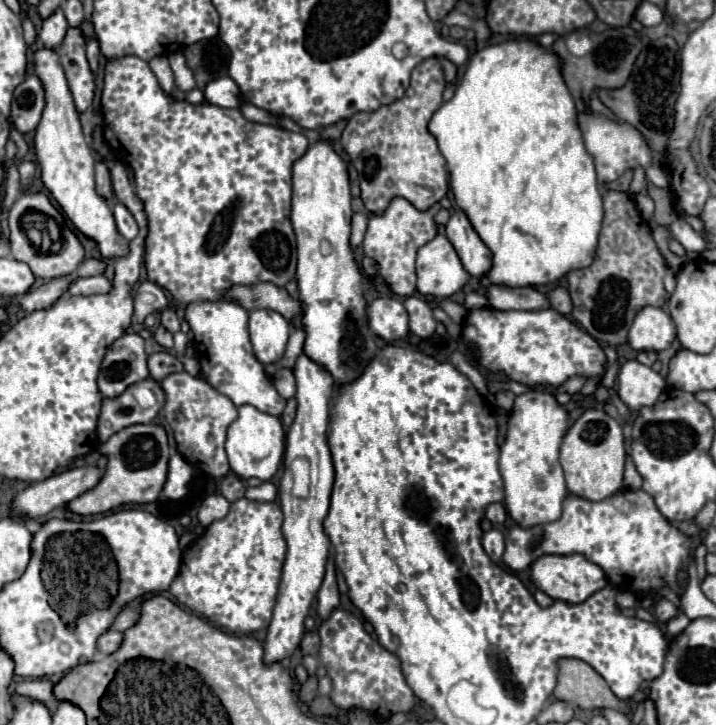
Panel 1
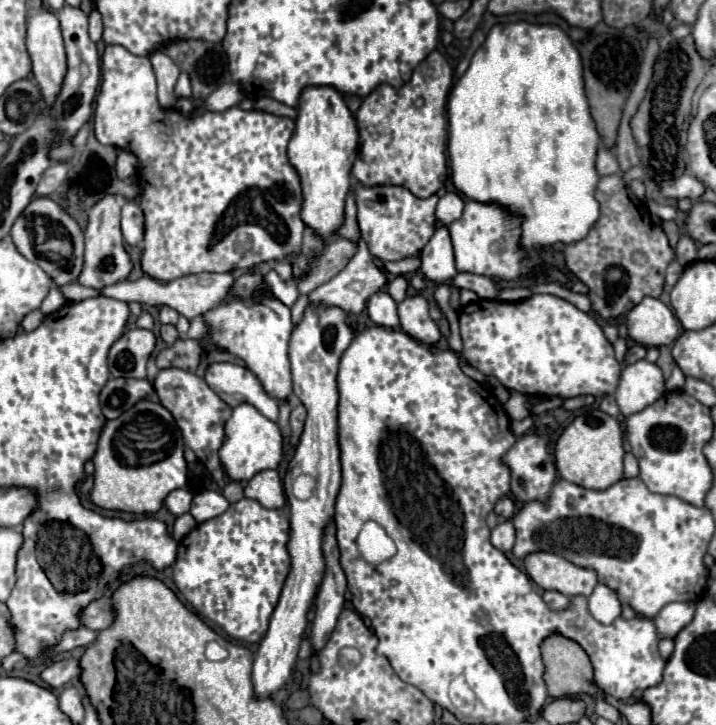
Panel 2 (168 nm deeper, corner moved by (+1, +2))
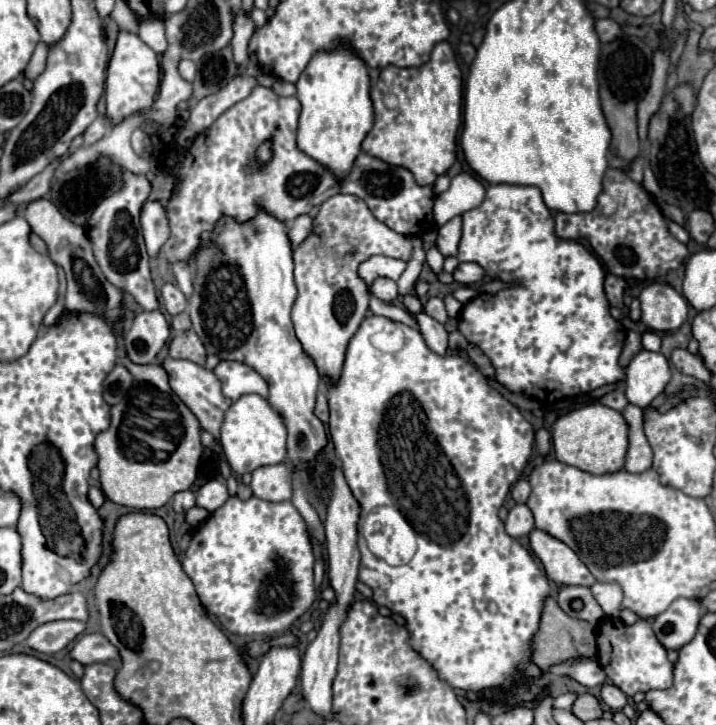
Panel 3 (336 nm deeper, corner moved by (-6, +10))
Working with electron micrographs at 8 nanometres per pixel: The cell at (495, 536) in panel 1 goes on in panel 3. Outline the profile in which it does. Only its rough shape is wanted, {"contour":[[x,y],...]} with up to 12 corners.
{"contour":[[527,504],[509,510],[505,530],[513,538],[527,536],[535,528]]}

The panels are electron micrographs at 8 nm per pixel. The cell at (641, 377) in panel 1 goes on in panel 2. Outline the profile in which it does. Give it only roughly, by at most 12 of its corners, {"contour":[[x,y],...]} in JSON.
{"contour":[[648,360],[624,366],[614,396],[630,416],[664,394],[662,370]]}

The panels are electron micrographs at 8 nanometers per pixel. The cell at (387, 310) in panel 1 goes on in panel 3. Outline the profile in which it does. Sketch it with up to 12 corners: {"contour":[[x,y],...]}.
{"contour":[[377,278],[371,294],[383,302],[393,302],[399,296],[397,282]]}

